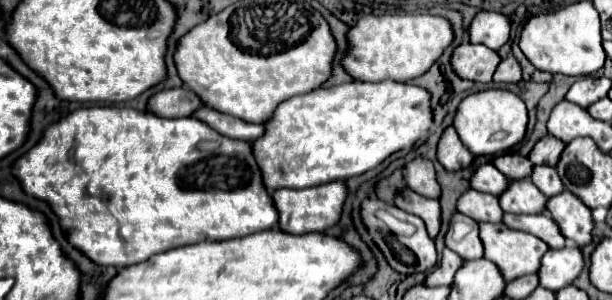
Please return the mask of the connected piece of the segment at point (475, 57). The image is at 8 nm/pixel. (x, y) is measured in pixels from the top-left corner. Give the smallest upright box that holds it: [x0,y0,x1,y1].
[452,44,500,84]

